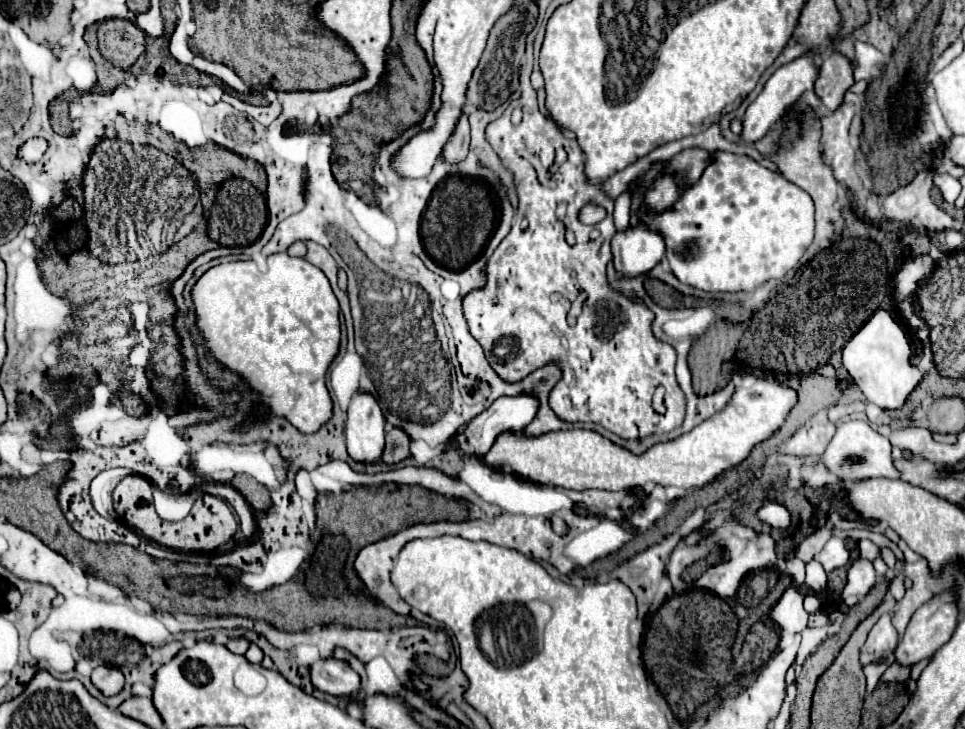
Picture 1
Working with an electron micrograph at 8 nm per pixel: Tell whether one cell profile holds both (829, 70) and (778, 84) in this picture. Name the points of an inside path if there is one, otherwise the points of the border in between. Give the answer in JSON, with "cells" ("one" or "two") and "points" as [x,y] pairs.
{"cells":"two","points":[[812,92],[816,78],[818,77],[819,60]]}

